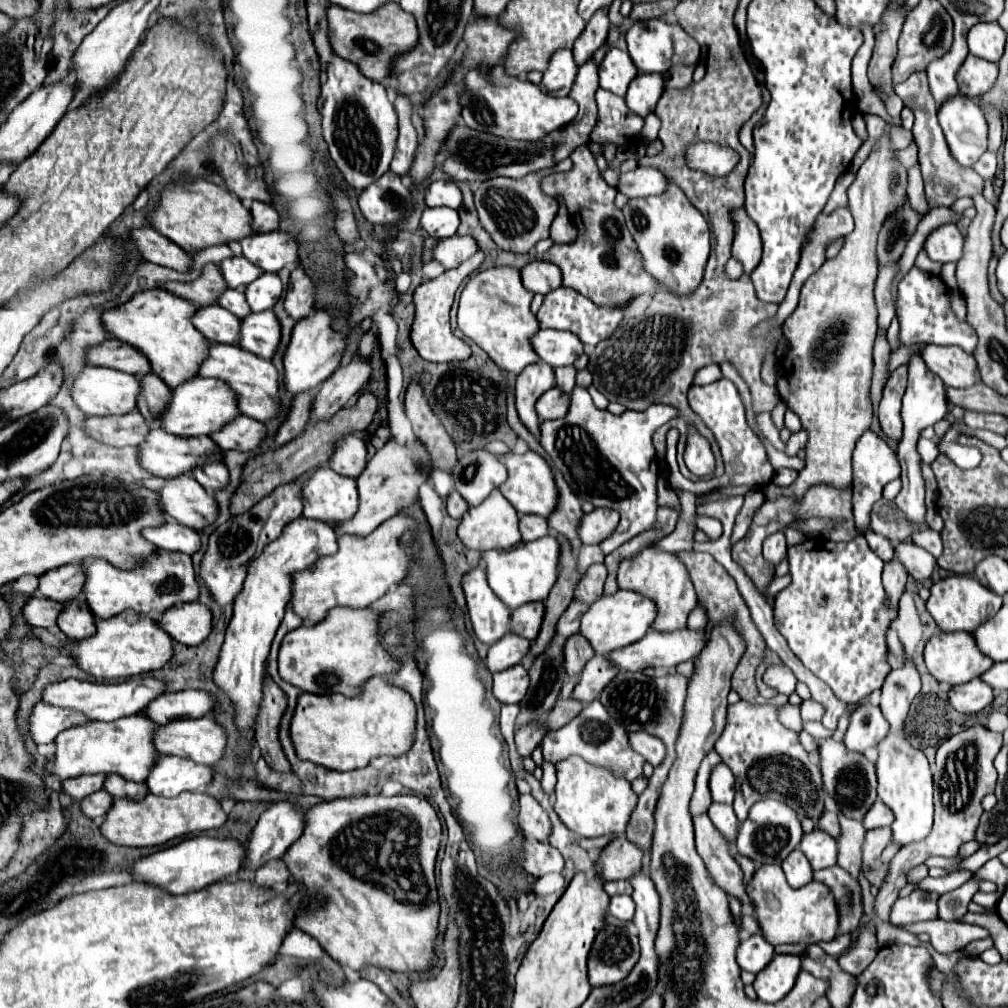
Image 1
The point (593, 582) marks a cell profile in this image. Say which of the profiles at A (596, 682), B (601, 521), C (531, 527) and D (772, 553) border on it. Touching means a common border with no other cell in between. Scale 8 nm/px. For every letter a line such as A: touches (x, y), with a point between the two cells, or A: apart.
A: apart
B: apart
C: apart
D: apart

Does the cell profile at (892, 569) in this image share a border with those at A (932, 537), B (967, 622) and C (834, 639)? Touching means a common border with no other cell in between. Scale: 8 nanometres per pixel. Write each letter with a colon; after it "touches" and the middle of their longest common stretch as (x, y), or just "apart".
A: apart
B: apart
C: touches (884, 590)

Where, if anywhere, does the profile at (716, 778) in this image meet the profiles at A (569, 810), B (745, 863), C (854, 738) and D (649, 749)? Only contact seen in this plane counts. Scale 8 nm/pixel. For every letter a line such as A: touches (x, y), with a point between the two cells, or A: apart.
A: apart
B: apart
C: apart
D: apart

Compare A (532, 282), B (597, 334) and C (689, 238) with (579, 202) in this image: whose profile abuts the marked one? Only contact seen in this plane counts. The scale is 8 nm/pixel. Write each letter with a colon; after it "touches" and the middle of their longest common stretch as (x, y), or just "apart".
A: touches (557, 267)
B: touches (590, 299)
C: touches (639, 250)

